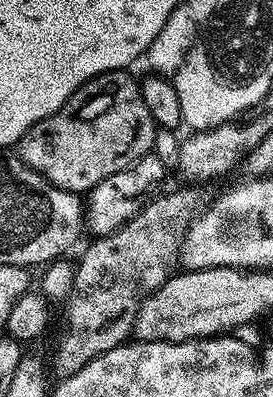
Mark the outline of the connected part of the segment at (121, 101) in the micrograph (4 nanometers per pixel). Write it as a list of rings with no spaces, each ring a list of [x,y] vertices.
[[[124,70],[96,75],[54,115],[34,125],[17,144],[16,154],[48,183],[74,193],[89,193],[105,178],[150,154],[159,128],[143,105],[138,80],[129,74]]]

